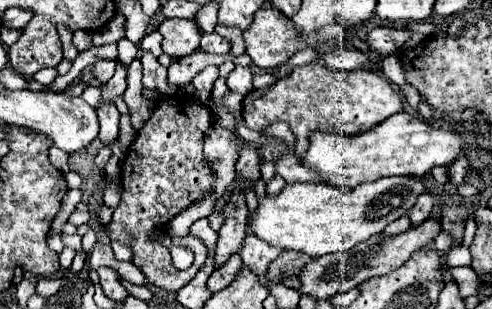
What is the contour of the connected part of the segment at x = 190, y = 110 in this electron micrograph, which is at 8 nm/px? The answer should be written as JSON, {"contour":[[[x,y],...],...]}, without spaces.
{"contour":[[[176,94],[166,100],[160,100],[150,120],[138,132],[132,148],[126,152],[122,162],[122,196],[120,204],[114,210],[110,232],[112,240],[128,242],[132,238],[134,258],[132,262],[144,272],[144,276],[158,288],[180,290],[186,286],[206,262],[206,246],[194,236],[172,238],[172,244],[190,248],[196,256],[194,264],[180,272],[172,266],[170,250],[158,242],[150,242],[150,236],[156,228],[170,222],[178,212],[186,210],[192,202],[204,198],[212,188],[212,172],[204,164],[204,132],[212,126],[212,112],[206,104],[194,96]]]}

